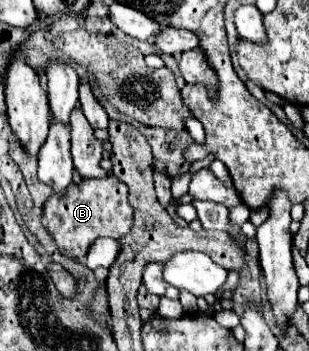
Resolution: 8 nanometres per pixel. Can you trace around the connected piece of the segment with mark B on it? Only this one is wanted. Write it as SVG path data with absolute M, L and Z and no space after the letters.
M107 175L103 179L83 179L79 185L71 185L71 191L67 191L67 199L55 199L51 195L43 205L43 215L47 219L47 231L57 243L59 253L69 259L81 259L95 239L119 239L131 229L127 185L115 179L115 175Z

